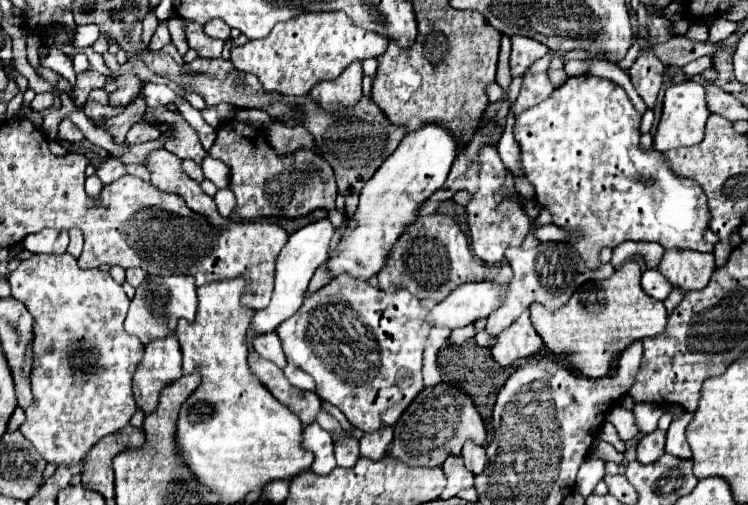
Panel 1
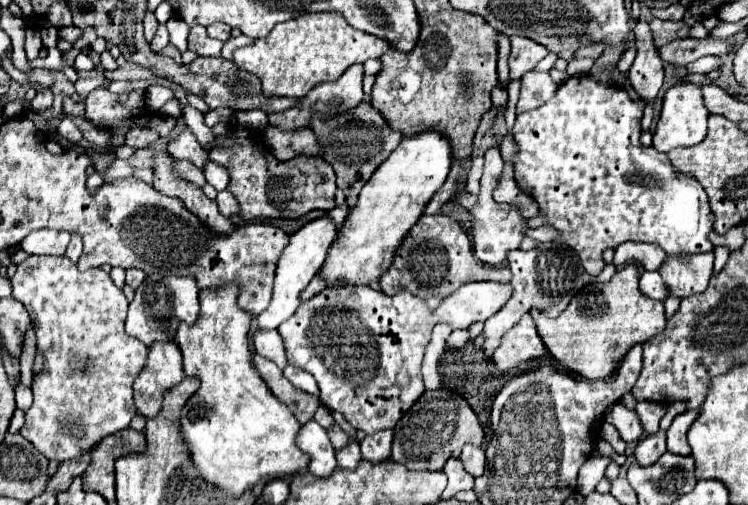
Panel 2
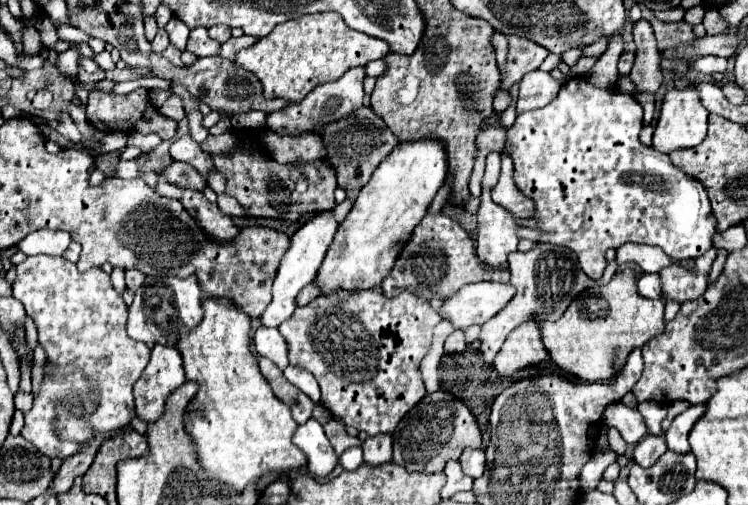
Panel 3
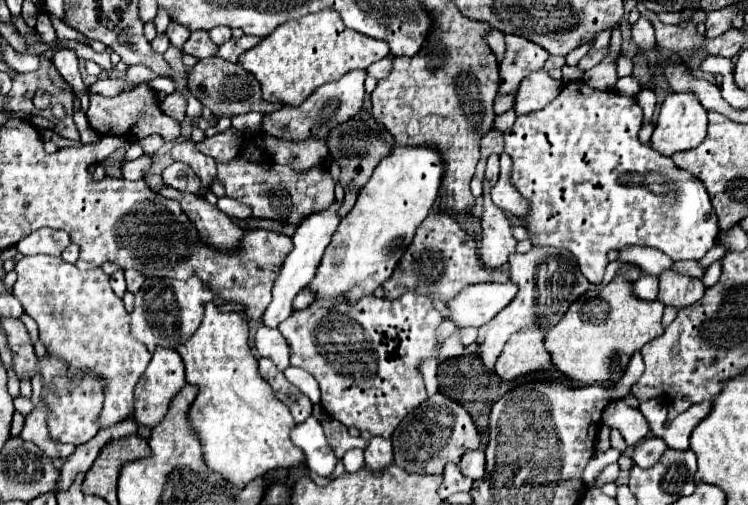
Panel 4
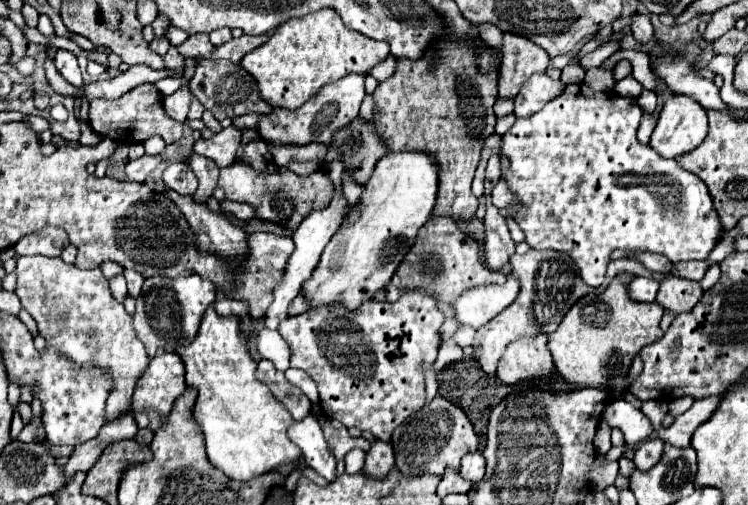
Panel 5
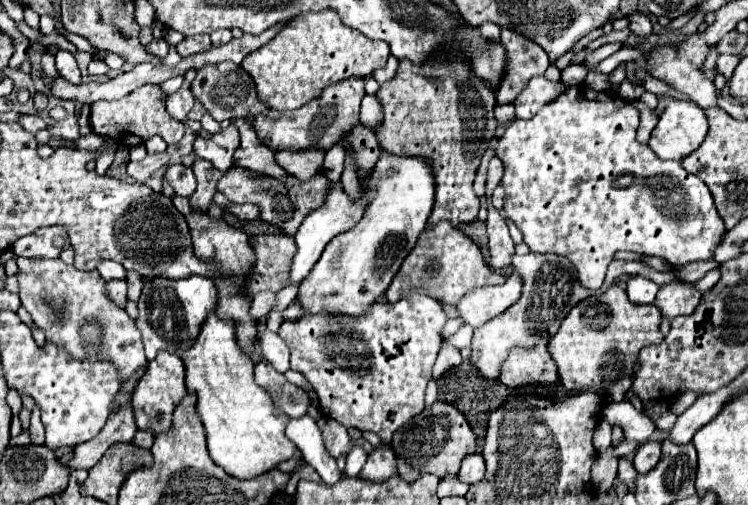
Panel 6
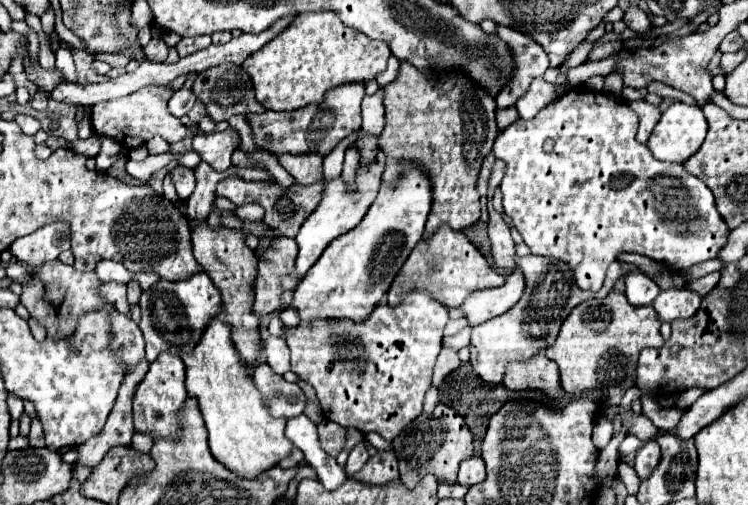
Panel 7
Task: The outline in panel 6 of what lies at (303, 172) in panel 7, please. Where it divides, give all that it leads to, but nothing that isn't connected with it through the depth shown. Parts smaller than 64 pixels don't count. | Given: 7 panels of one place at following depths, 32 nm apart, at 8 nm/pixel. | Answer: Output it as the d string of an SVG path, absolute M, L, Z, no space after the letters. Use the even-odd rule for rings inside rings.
M310 148L300 152L276 152L276 162L298 180L310 180L322 172L324 150Z

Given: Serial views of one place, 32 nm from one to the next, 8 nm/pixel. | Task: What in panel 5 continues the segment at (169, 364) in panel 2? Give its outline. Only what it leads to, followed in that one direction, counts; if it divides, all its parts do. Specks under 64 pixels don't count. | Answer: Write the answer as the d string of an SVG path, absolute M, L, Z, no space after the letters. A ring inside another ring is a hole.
M158 350L158 354L150 360L148 368L144 370L142 378L136 382L136 388L134 388L132 410L134 410L134 418L136 418L138 428L150 428L152 432L156 432L158 426L164 426L164 422L170 416L170 410L172 410L174 402L178 400L178 396L184 390L186 390L184 364L182 364L180 356L174 354L174 352Z

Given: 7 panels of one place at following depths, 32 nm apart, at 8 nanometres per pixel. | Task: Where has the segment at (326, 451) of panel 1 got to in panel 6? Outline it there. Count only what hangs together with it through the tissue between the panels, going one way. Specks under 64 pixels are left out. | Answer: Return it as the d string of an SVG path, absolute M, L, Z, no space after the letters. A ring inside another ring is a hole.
M310 416L290 420L286 426L286 436L296 444L304 460L320 474L326 486L334 486L342 480L344 472L336 466L336 458L326 452L318 424Z

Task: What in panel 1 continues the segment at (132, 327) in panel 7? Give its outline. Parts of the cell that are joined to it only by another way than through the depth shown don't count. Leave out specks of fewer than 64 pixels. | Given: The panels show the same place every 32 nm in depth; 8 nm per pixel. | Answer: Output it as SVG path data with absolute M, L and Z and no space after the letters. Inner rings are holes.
M38 254L22 260L16 272L8 276L8 282L12 286L12 296L20 300L34 318L34 402L26 410L26 422L20 426L20 432L34 444L46 462L58 466L76 464L100 438L126 426L138 410L132 396L132 376L142 362L144 344L124 330L130 300L108 272L98 268L80 270L70 254Z

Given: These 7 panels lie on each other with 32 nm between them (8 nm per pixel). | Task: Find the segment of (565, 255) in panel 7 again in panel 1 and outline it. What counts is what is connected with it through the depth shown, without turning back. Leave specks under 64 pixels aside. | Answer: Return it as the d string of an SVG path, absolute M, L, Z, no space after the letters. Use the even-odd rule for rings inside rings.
M582 74L568 78L546 102L522 112L514 124L514 136L520 146L520 172L534 186L538 204L550 212L552 224L568 234L566 242L578 250L590 270L602 266L602 248L616 248L626 240L658 242L664 250L714 250L704 240L704 232L710 228L704 190L698 182L676 176L662 152L654 148L640 150L640 118L642 114L634 108L624 88L610 80Z

